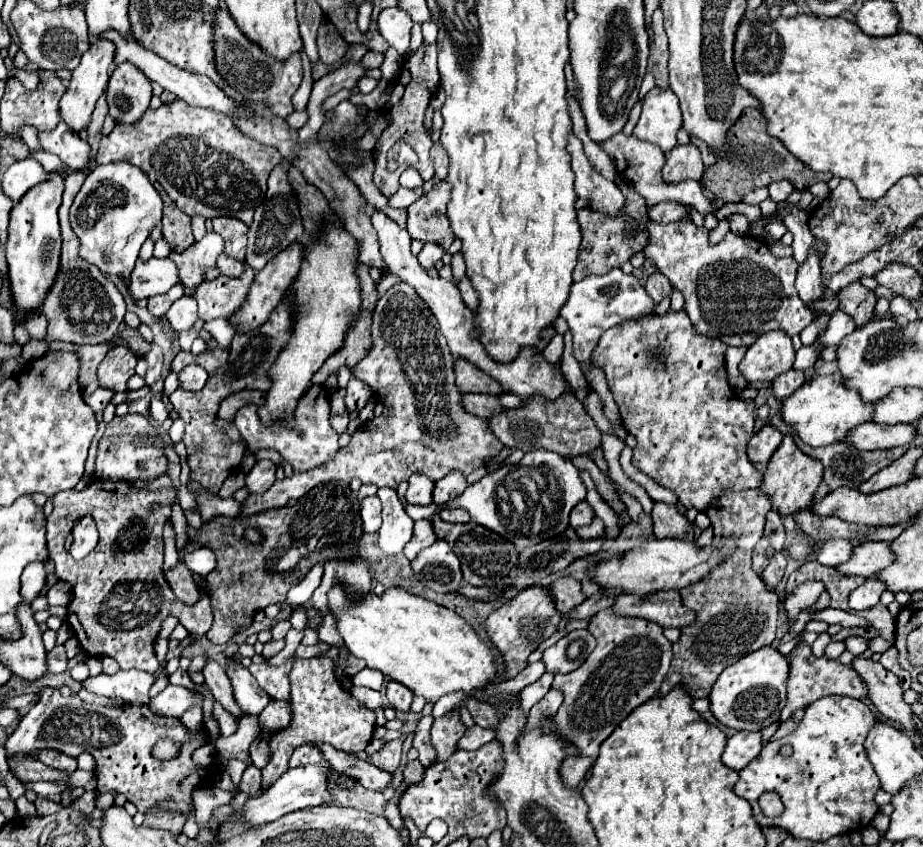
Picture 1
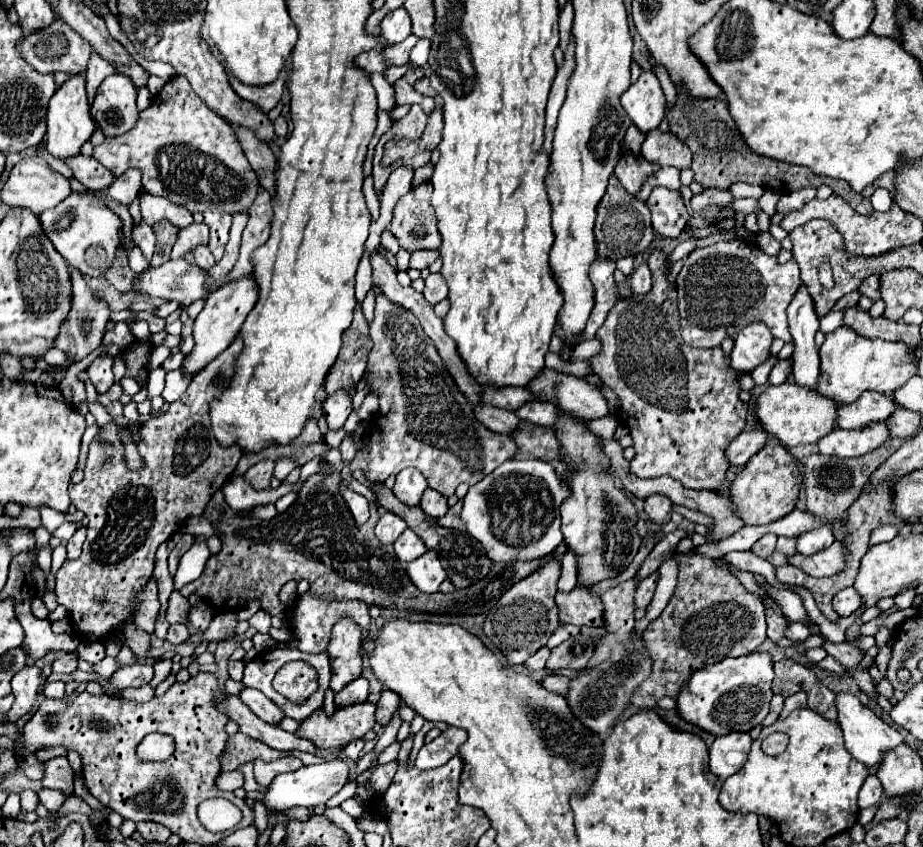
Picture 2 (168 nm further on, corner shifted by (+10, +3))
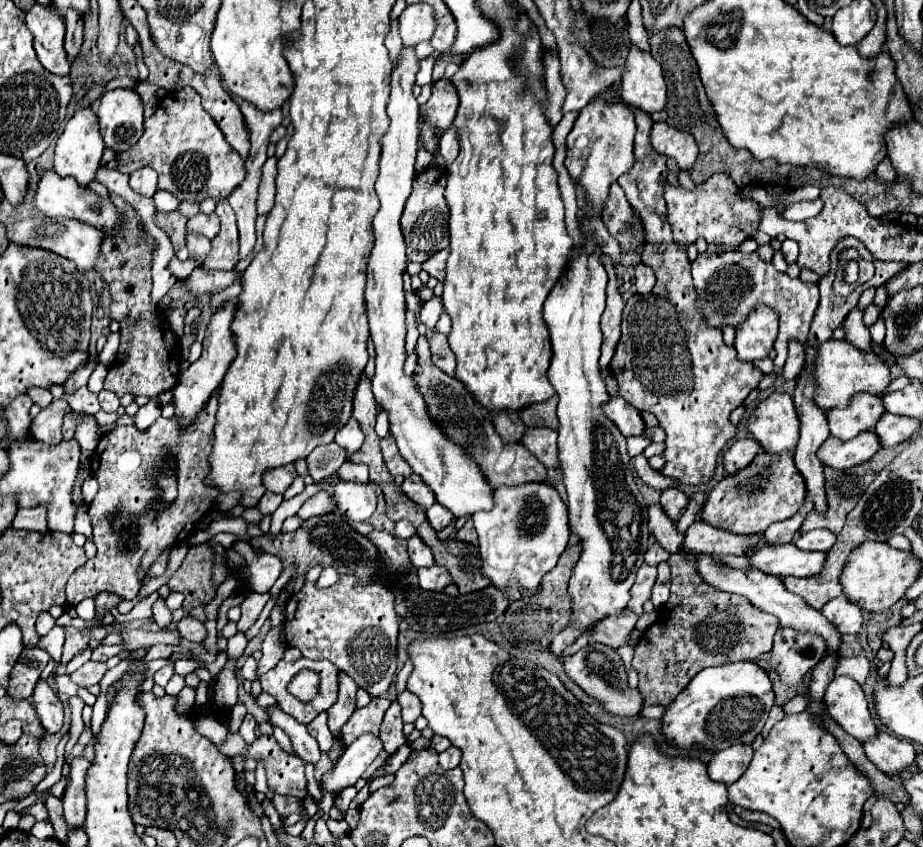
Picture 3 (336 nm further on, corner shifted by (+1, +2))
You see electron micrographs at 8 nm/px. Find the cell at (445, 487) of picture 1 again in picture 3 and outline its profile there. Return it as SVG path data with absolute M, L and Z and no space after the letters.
M435 503L435 505L431 505L431 507L427 509L427 519L429 519L429 523L433 525L435 531L441 531L443 527L447 527L447 525L451 523L453 513L451 513L449 509L443 509L443 505Z

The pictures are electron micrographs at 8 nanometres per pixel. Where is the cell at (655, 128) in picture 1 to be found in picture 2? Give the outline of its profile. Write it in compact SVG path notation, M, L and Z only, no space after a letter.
M644 70L640 78L630 84L626 92L622 92L620 104L644 134L658 128L666 114L664 92L652 70Z

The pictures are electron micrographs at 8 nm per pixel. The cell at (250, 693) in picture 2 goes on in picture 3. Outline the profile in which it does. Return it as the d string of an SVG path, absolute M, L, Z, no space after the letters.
M271 705L267 707L267 715L269 715L269 723L283 729L291 743L293 743L293 749L295 753L305 761L305 763L317 763L319 757L321 757L321 751L317 747L317 741L307 733L305 725L295 721L291 715L283 713L283 709L279 709L277 705Z

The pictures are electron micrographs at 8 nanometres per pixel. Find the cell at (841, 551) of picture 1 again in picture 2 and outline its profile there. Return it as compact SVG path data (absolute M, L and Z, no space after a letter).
M820 526L814 530L808 530L796 538L796 550L804 556L810 556L814 552L820 552L822 548L828 548L834 542L832 528Z

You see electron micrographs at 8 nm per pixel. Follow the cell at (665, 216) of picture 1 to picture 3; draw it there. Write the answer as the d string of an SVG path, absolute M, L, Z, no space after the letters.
M725 173L709 177L703 185L697 185L695 191L667 185L667 219L671 223L675 243L687 247L689 243L695 243L697 237L703 237L707 243L721 243L733 249L743 239L751 237L759 225L759 207L751 199L741 199L739 195L735 195L735 191L735 183Z

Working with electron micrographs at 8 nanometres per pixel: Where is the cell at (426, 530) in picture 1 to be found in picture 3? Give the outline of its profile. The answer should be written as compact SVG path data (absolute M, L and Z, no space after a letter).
M413 535L407 541L407 553L409 553L409 561L411 561L411 565L415 569L419 569L419 567L431 567L435 563L431 549L417 535Z

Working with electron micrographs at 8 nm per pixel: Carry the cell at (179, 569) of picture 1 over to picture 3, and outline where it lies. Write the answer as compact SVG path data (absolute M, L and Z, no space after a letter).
M191 615L177 621L177 629L179 629L181 637L185 637L193 643L203 643L203 639L207 637L207 629L203 627L203 621L199 621L197 617L191 617Z

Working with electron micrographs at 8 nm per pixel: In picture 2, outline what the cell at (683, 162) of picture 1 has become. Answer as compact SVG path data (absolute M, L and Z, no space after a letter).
M658 128L646 134L642 144L642 156L650 162L658 162L660 166L674 166L678 170L690 168L692 152L682 140L678 140L672 132L660 132Z

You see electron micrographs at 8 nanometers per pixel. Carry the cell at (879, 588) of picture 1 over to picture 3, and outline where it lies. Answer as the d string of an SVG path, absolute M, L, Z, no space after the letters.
M839 595L835 599L831 599L821 613L833 623L837 625L837 629L847 635L847 633L857 633L863 625L863 611L859 609L859 605L847 601L845 595Z

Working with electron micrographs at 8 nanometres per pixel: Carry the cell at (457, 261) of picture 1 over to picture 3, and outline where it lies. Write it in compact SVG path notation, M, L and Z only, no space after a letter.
M433 295L427 303L423 303L423 311L421 311L419 319L425 323L425 327L427 327L427 329L431 329L431 327L435 327L437 319L439 319L439 315L441 315L443 311L445 311L445 309L443 309L441 297Z

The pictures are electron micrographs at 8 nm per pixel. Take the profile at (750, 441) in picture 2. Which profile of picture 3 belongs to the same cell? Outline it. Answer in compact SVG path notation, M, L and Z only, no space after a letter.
M739 439L739 441L735 441L729 447L729 451L725 453L725 457L723 457L723 465L725 465L727 473L737 473L739 469L747 467L757 457L759 451L761 451L761 445L755 439Z

